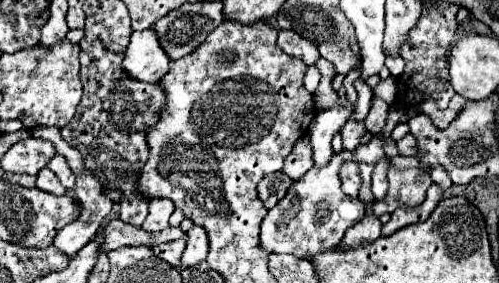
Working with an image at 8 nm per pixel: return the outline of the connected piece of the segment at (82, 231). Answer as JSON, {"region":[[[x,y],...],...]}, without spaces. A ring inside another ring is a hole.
{"region":[[[35,127],[35,129],[31,129],[31,135],[33,135],[33,137],[39,137],[39,139],[51,141],[51,143],[55,145],[57,153],[63,155],[63,157],[69,161],[71,169],[73,169],[75,175],[77,175],[77,183],[75,183],[73,189],[75,189],[77,199],[83,203],[83,215],[79,215],[79,219],[77,219],[75,223],[69,223],[67,227],[63,227],[63,229],[55,235],[55,241],[53,241],[53,245],[55,245],[59,251],[63,251],[65,255],[73,257],[77,251],[81,251],[81,249],[95,237],[95,233],[97,233],[99,227],[103,225],[103,219],[111,213],[111,207],[113,207],[113,205],[111,205],[111,201],[107,199],[107,195],[101,191],[101,183],[83,167],[83,157],[79,155],[79,151],[75,151],[75,147],[71,147],[67,141],[63,141],[59,127]]]}

